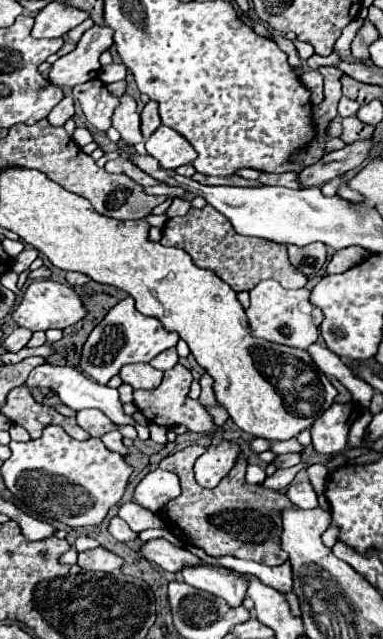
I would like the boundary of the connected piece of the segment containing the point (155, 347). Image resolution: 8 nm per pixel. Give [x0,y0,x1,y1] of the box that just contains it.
[79,297,179,385]

